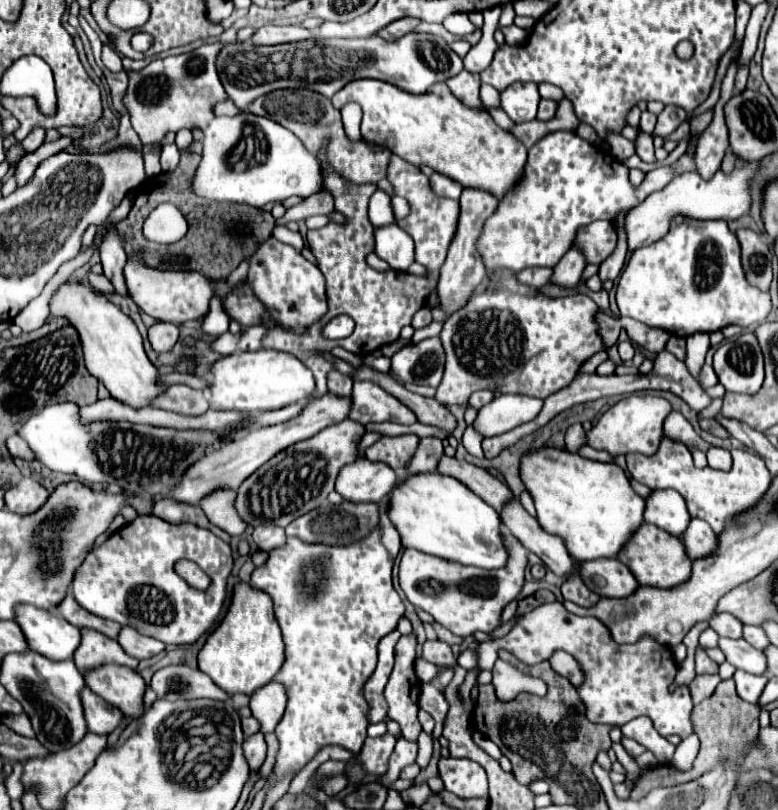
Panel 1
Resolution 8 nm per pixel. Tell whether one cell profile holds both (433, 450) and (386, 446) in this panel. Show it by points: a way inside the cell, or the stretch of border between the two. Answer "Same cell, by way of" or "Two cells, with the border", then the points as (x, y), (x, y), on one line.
Two cells, with the border (397, 473), (403, 471), (403, 469), (407, 466), (407, 463), (410, 463), (411, 457), (413, 457), (415, 451), (417, 450), (420, 438)

